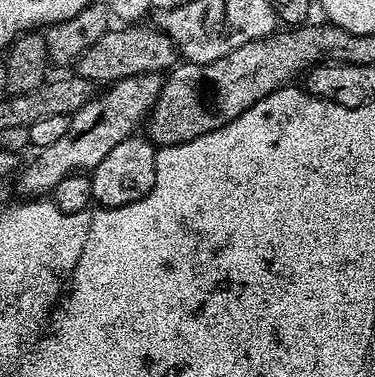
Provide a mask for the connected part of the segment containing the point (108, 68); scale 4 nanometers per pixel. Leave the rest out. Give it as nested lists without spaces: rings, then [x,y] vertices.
[[[120,26],[117,32],[116,29],[109,30],[105,36],[98,38],[98,42],[94,42],[94,46],[90,46],[90,50],[83,52],[76,61],[75,75],[91,80],[95,85],[108,86],[114,80],[138,74],[167,73],[178,60],[176,43],[159,27],[140,27],[144,26]]]

